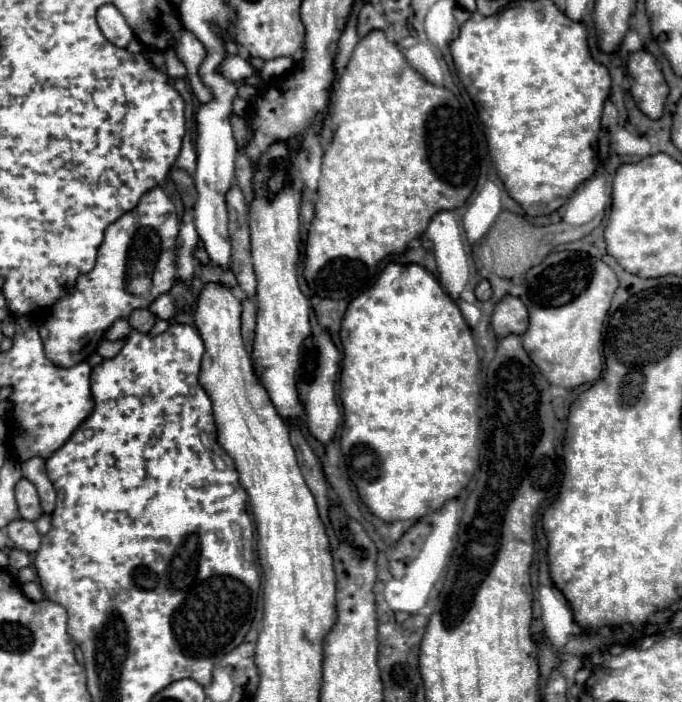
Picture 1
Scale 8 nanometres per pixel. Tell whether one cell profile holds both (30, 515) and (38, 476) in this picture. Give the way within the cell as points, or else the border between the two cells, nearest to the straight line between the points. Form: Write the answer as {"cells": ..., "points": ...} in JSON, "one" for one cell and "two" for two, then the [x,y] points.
{"cells":"two","points":[[23,478],[28,479],[35,485],[44,513]]}

